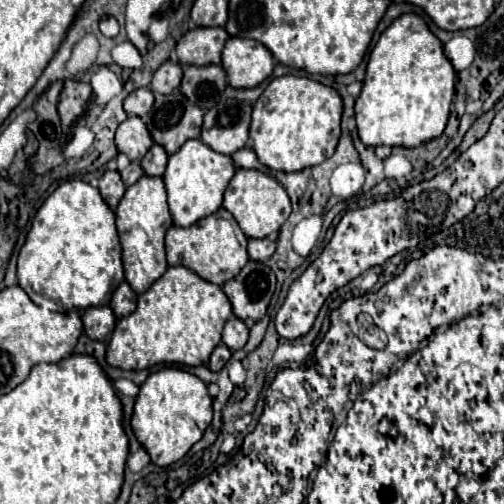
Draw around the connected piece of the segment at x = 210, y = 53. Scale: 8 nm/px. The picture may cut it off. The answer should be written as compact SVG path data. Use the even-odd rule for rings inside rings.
M194 28L176 44L178 62L182 64L218 64L230 34L226 28Z

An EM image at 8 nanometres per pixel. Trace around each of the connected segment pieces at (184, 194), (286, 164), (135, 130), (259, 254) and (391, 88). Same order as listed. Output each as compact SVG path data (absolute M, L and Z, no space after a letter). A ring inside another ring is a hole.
M200 138L188 140L178 152L174 152L168 160L168 168L164 172L164 184L168 192L168 206L174 218L174 226L190 226L198 220L214 214L222 206L224 190L232 176L236 174L234 160L228 154L214 152Z
M280 76L274 78L252 110L250 138L258 160L272 170L296 172L316 166L330 158L340 140L340 120L344 102L338 90L308 76Z
M128 116L116 132L116 144L118 150L128 154L128 158L132 162L140 162L144 158L144 154L150 150L150 146L154 144L146 122L140 116Z
M250 238L248 240L248 254L252 260L268 262L268 258L276 252L276 240L268 238Z
M404 14L396 18L380 36L370 52L366 78L360 96L356 98L356 124L360 140L368 146L406 146L414 148L422 142L438 138L448 122L452 98L456 94L456 70L444 54L444 44L432 34L426 20L420 14Z

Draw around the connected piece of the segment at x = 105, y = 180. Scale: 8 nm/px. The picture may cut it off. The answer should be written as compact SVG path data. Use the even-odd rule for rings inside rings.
M106 170L104 176L100 178L98 188L100 188L106 204L110 204L110 208L116 208L124 196L124 192L126 192L126 184L120 178L118 170Z

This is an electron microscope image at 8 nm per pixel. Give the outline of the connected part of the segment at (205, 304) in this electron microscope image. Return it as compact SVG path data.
M170 266L164 272L164 276L150 286L150 290L140 294L136 310L116 322L116 328L108 342L106 362L122 370L144 370L164 362L186 364L186 366L208 364L212 350L222 342L222 330L230 316L232 316L232 304L218 284L200 278L186 266Z

